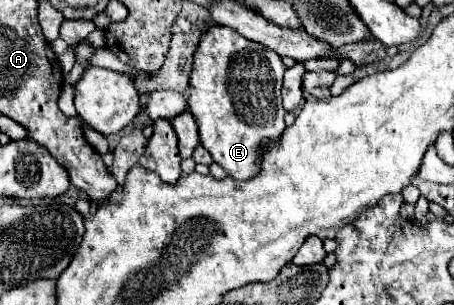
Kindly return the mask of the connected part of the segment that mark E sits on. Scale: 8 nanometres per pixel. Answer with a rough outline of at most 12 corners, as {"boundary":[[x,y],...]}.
{"boundary":[[229,27],[197,47],[189,111],[233,179],[285,131],[285,65]]}

